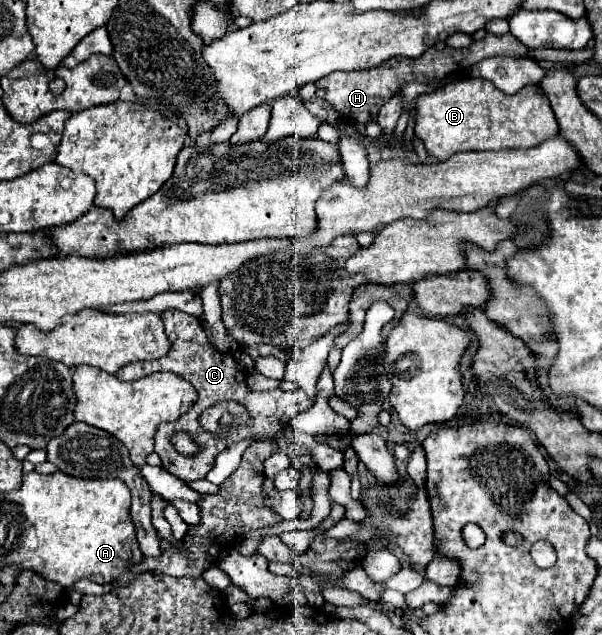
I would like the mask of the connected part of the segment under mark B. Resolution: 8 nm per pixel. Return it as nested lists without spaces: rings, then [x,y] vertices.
[[[463,77],[417,97],[415,107],[415,135],[423,139],[427,153],[435,161],[449,159],[457,151],[529,149],[559,133],[555,113],[539,85],[527,85],[515,95],[505,95],[487,79]]]

